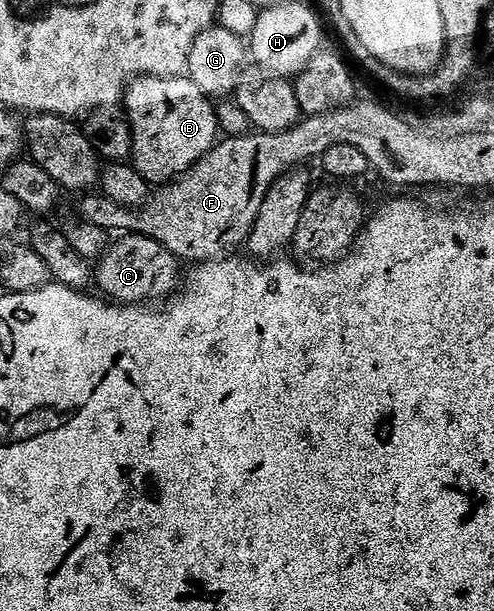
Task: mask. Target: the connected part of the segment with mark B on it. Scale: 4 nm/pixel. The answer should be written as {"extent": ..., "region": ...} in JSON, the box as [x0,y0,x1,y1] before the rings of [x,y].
{"extent":[123,76,217,184],"region":[[[187,76],[178,78],[138,78],[124,91],[123,109],[130,127],[130,162],[149,184],[167,184],[188,173],[217,145],[216,110],[213,99],[207,98]]]}

